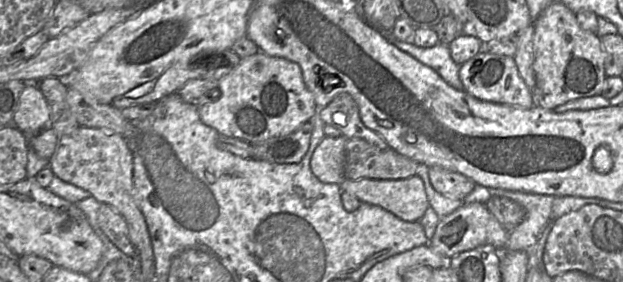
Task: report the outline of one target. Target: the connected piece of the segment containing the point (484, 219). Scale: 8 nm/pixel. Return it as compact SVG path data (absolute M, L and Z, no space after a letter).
M473 202L462 204L457 210L443 217L428 245L431 249L449 258L461 252L474 249L482 245L492 245L499 250L506 249L509 232L496 220L483 203Z

